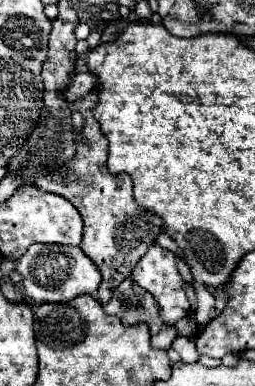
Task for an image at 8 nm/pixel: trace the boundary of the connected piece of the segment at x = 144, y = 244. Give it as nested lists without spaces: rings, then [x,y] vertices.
[[[95,91],[87,93],[75,103],[69,103],[71,111],[77,111],[83,117],[81,137],[75,139],[77,143],[75,159],[67,161],[67,175],[63,177],[43,175],[39,177],[35,187],[47,193],[63,195],[81,213],[85,223],[81,247],[103,273],[103,281],[99,285],[99,301],[107,303],[113,291],[119,287],[119,283],[131,275],[131,269],[139,263],[139,257],[143,257],[143,253],[147,253],[147,249],[155,243],[157,235],[163,233],[163,221],[153,211],[143,209],[133,199],[133,183],[127,173],[117,175],[109,173],[107,169],[109,141],[105,139],[99,123],[93,117],[95,103],[97,103]]]

